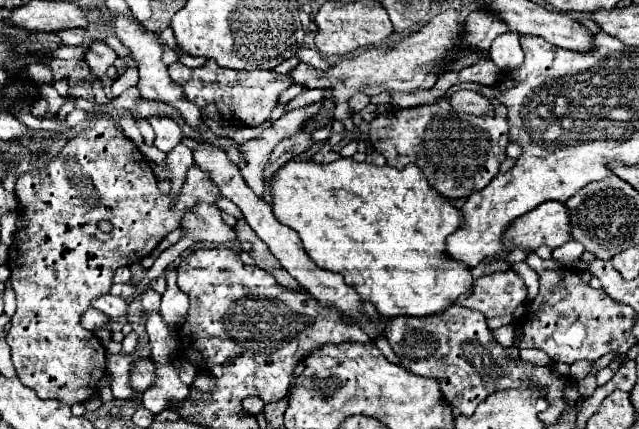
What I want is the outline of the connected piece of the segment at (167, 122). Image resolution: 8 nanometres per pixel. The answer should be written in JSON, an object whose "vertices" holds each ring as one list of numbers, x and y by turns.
{"vertices":[[148,117,148,121,154,129,154,147,168,153,180,143,182,131,174,119,170,119,170,117]]}

